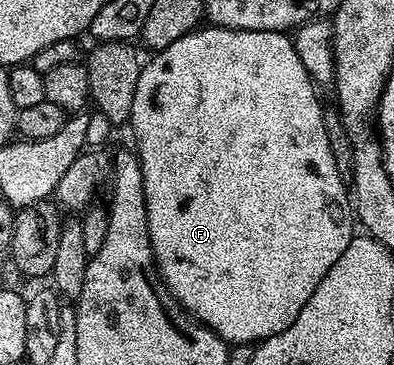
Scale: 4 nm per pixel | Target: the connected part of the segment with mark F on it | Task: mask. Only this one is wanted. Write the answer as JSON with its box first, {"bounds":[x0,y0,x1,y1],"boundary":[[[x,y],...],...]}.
{"bounds":[128,27,356,345],"boundary":[[[199,27],[176,39],[176,43],[157,50],[151,57],[154,58],[143,64],[140,79],[136,83],[136,99],[132,99],[128,129],[134,132],[134,141],[138,144],[136,154],[143,171],[148,235],[154,262],[158,264],[158,276],[182,304],[182,308],[213,333],[220,335],[223,341],[230,345],[264,342],[296,323],[296,315],[304,311],[304,303],[312,299],[312,291],[320,287],[320,279],[332,271],[332,263],[344,255],[348,243],[356,236],[352,197],[347,182],[346,185],[342,182],[342,173],[338,170],[338,161],[330,146],[330,133],[326,130],[322,105],[318,102],[319,90],[308,75],[293,40],[285,32]]]}

